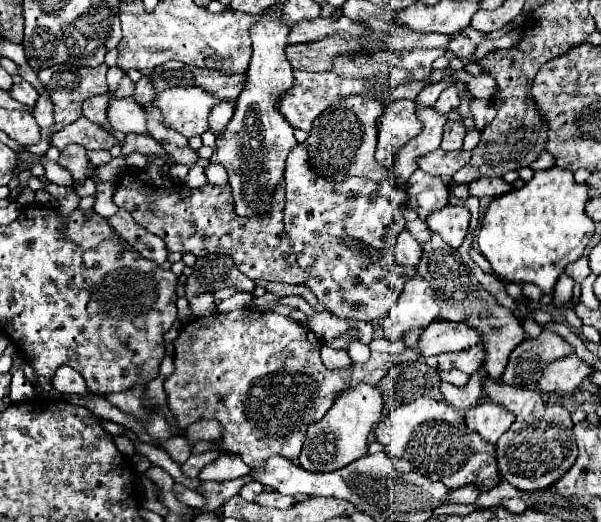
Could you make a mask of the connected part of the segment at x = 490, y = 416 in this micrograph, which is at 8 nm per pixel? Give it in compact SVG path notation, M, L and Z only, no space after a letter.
M486 401L486 403L480 403L472 409L468 409L464 415L464 421L470 431L476 431L484 441L496 445L496 441L514 423L514 415L500 405Z

